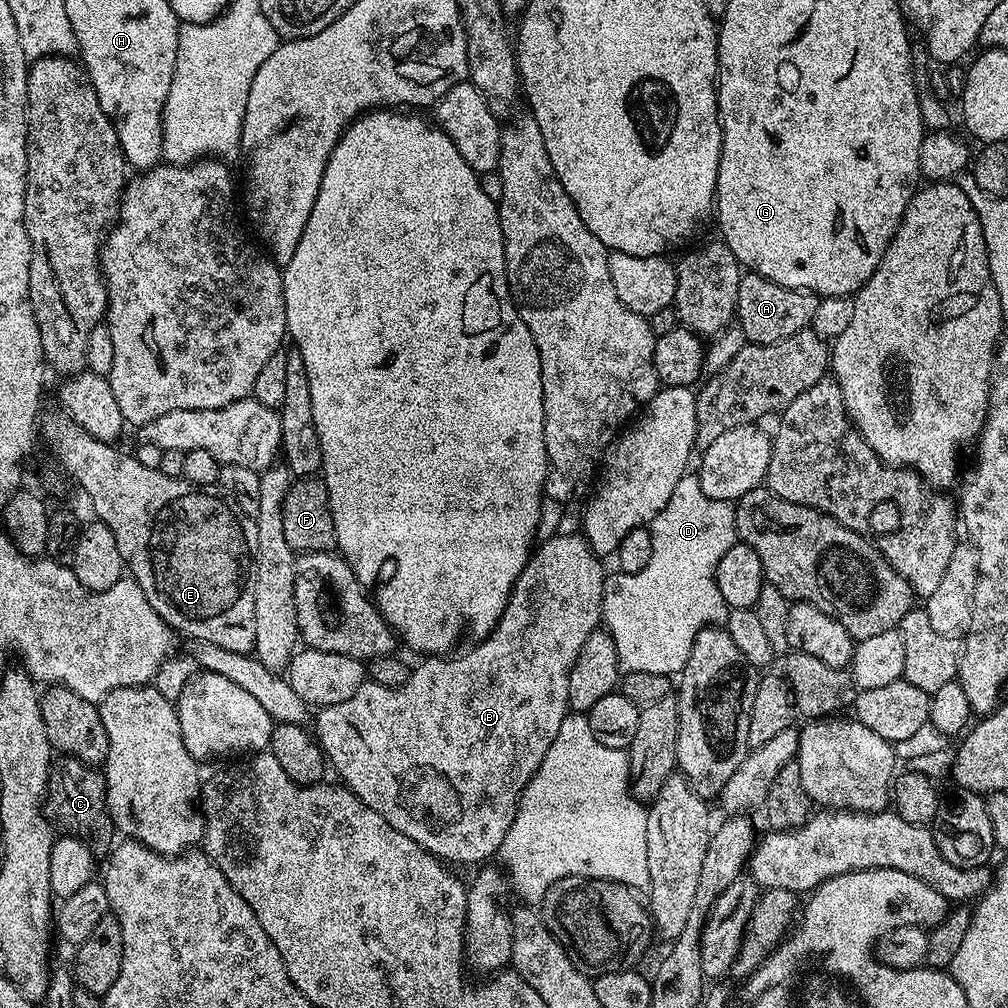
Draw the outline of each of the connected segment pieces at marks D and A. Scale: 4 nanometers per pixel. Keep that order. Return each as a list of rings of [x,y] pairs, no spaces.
[[[686,474],[674,486],[670,502],[652,519],[650,525],[654,554],[650,563],[638,574],[619,570],[613,571],[604,582],[604,601],[602,602],[602,624],[612,635],[614,646],[624,672],[642,670],[645,674],[672,676],[683,673],[694,646],[694,638],[703,630],[719,625],[726,616],[726,605],[722,590],[718,590],[716,567],[722,562],[722,554],[738,542],[736,534],[736,510],[727,500],[706,498],[702,494],[700,477]]]
[[[745,271],[738,286],[734,320],[744,331],[747,343],[773,344],[782,338],[790,338],[790,334],[798,334],[798,330],[811,328],[820,299],[815,292],[778,286],[778,282],[770,282],[770,278],[762,278],[756,272]]]

